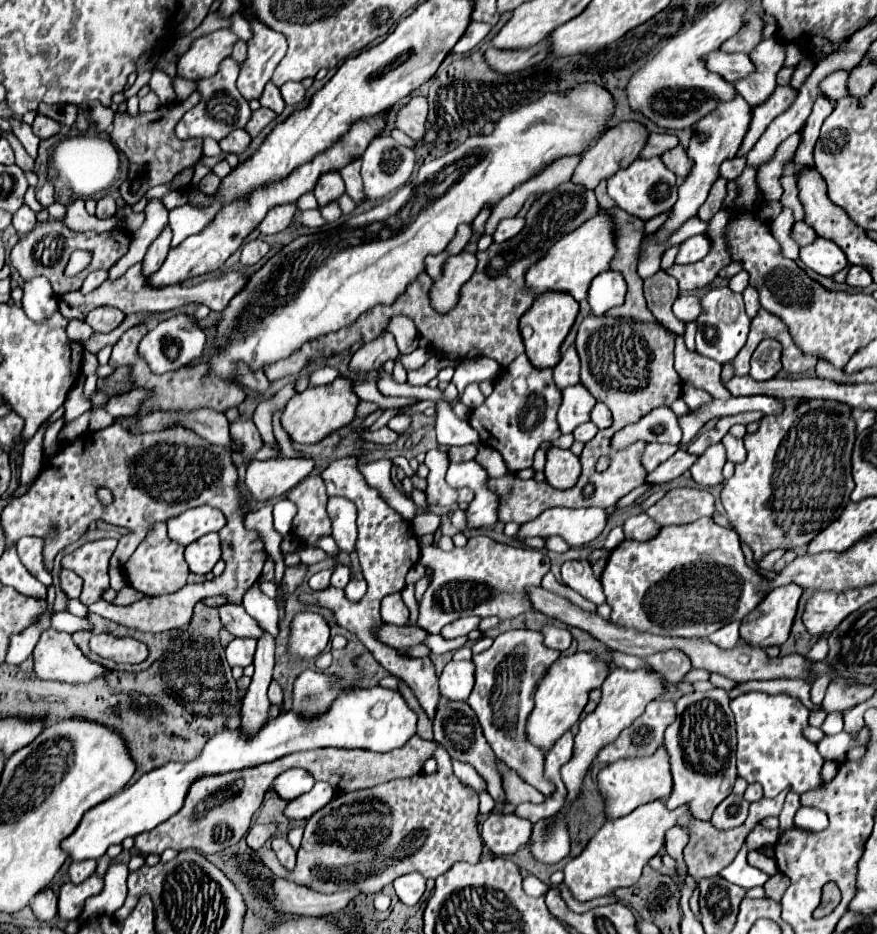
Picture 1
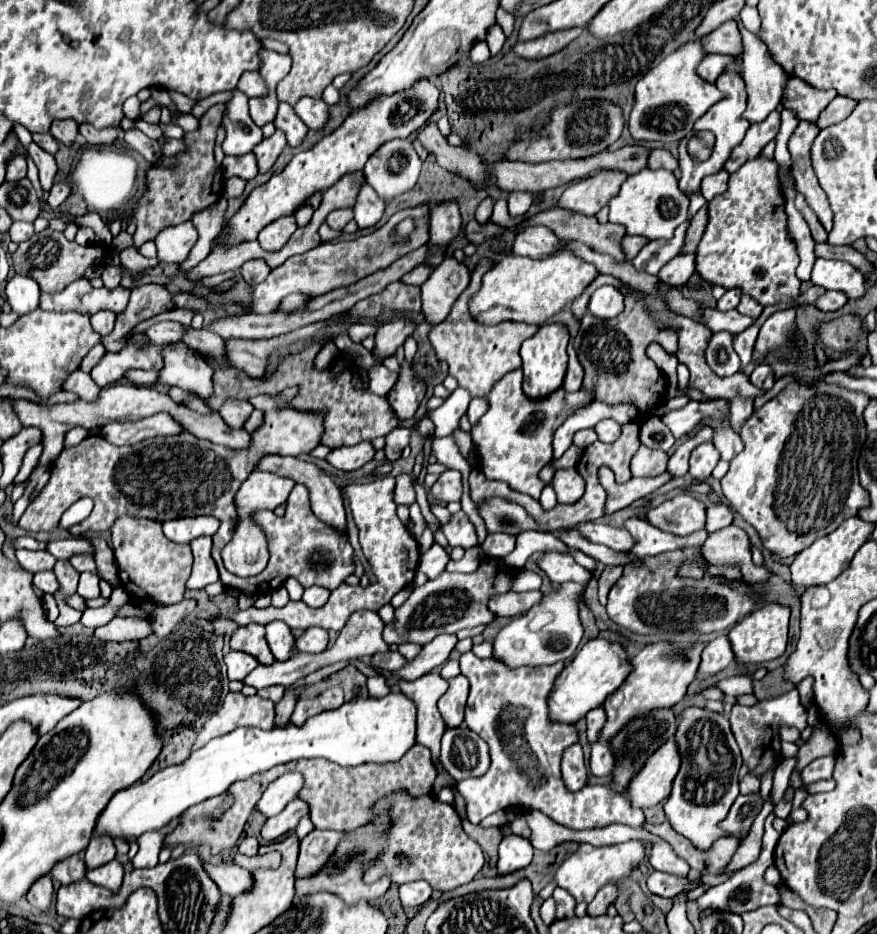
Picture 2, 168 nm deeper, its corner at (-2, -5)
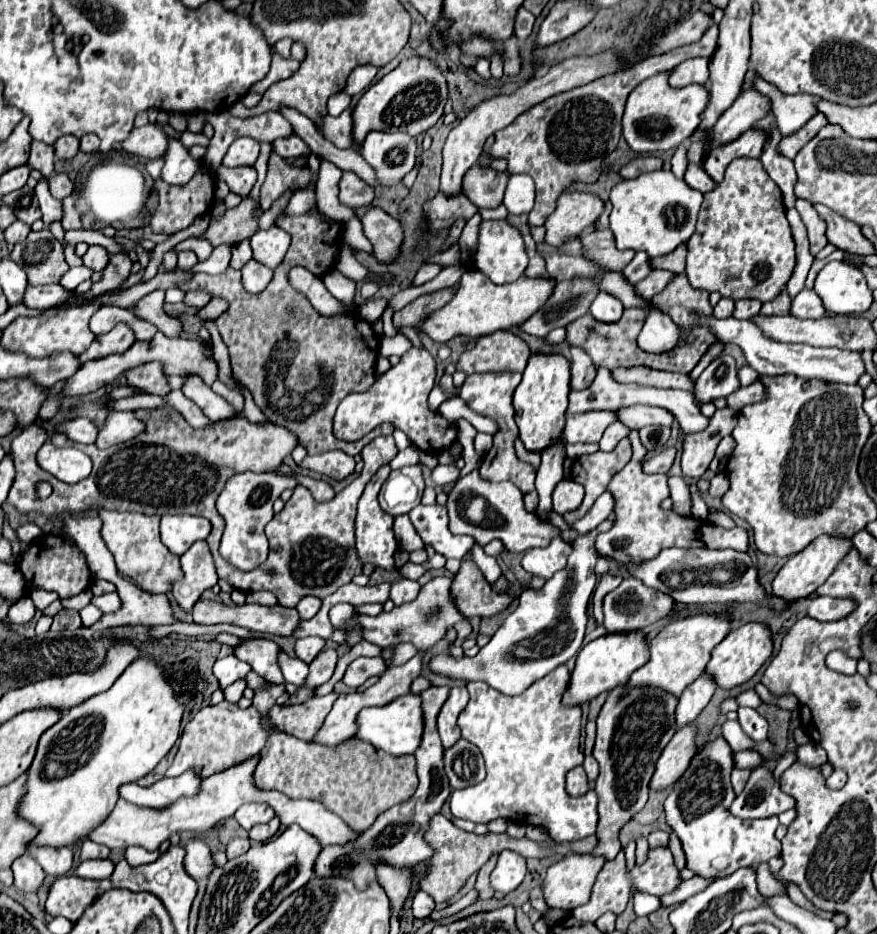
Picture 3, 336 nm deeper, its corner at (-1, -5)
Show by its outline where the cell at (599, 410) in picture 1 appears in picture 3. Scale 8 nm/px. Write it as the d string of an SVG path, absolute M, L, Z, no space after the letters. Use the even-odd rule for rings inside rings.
M613 422L613 424L605 430L599 446L601 446L603 452L611 452L611 450L613 450L623 438L627 438L627 436L629 436L629 428L627 428L627 426L621 426L621 422Z

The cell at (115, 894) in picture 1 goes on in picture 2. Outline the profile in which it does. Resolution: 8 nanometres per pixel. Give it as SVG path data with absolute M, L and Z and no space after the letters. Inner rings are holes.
M112 860L96 870L88 870L86 878L94 884L100 884L104 888L108 888L110 892L118 892L118 888L122 886L122 878L124 878L124 868L118 860Z

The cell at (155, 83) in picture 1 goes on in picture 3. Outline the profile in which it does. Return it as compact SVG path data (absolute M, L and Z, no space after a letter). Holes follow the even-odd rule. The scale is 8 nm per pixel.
M169 140L169 158L165 158L163 166L163 180L167 184L185 186L197 172L201 170L199 162L189 154L189 150L177 142Z

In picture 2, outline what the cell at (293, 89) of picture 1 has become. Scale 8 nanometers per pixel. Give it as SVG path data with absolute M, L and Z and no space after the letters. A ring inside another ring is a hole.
M304 96L292 108L298 114L298 118L312 130L322 128L326 118L328 118L328 104L322 100L316 100L316 98Z

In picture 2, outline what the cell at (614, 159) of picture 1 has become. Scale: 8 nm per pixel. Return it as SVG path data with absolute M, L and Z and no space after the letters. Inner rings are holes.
M596 170L594 176L572 182L560 196L558 206L594 216L620 190L624 180L626 172L622 170Z

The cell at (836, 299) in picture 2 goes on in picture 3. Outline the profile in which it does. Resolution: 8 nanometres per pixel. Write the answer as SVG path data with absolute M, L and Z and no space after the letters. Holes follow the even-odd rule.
M803 288L791 300L789 314L795 318L821 318L821 316L825 316L825 308L821 306L821 300L817 298L817 294L813 290Z

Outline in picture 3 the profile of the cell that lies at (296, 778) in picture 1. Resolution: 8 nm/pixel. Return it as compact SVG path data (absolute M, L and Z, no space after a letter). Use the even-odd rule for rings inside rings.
M245 804L235 812L235 820L245 830L251 830L251 826L255 826L255 824L269 822L273 816L275 816L273 810L269 810L269 806L263 806L263 804Z

